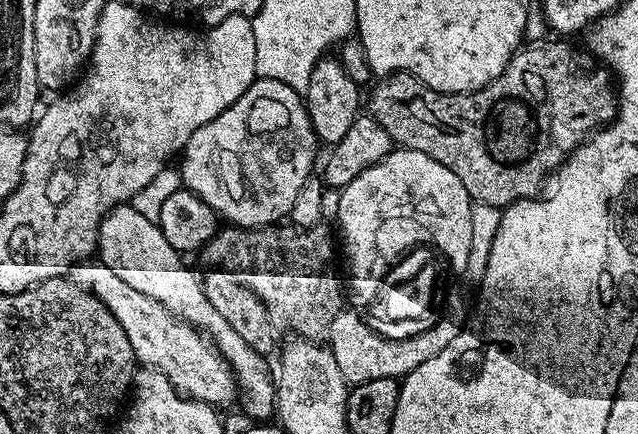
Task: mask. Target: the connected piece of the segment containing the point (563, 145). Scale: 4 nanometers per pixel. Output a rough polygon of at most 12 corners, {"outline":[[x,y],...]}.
{"outline":[[570,41],[531,43],[488,85],[379,78],[399,148],[507,207],[618,114]]}

